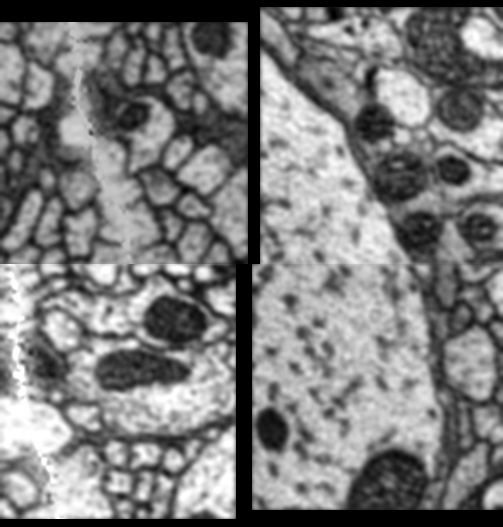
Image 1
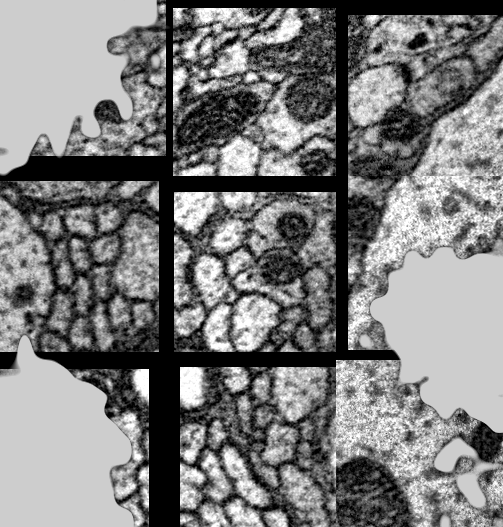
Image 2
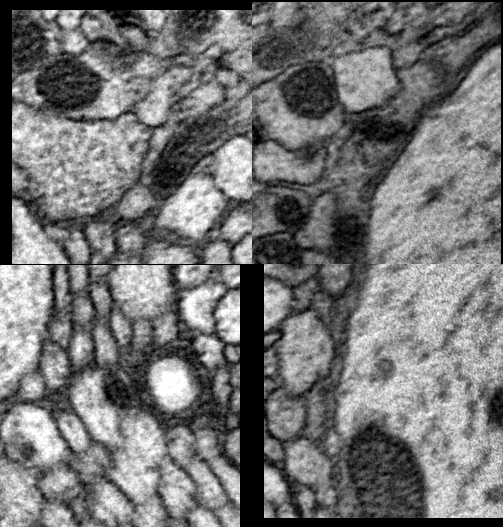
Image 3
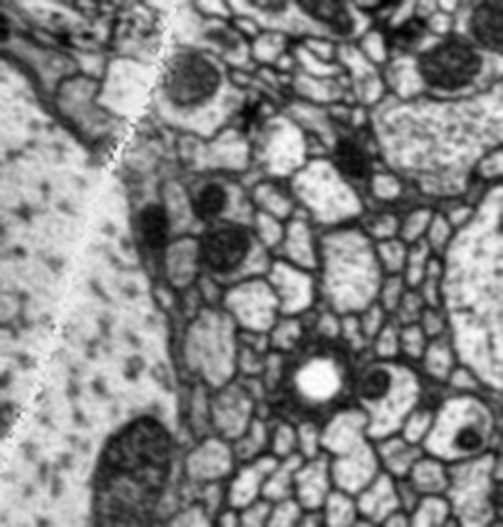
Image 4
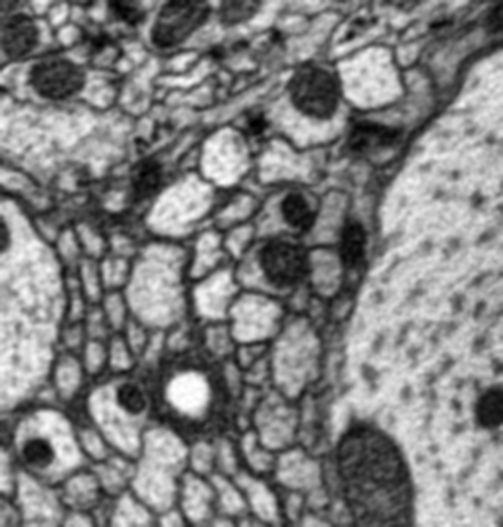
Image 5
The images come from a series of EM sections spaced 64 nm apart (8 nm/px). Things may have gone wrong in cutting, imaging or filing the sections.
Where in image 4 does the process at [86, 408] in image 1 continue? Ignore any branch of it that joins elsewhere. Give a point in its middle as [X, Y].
[386, 187]

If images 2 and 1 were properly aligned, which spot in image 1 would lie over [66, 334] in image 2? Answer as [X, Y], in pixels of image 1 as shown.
[169, 77]

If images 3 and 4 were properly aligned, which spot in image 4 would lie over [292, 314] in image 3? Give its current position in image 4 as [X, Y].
[225, 312]

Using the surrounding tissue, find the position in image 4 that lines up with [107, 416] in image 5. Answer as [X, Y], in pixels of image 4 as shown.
[398, 405]

